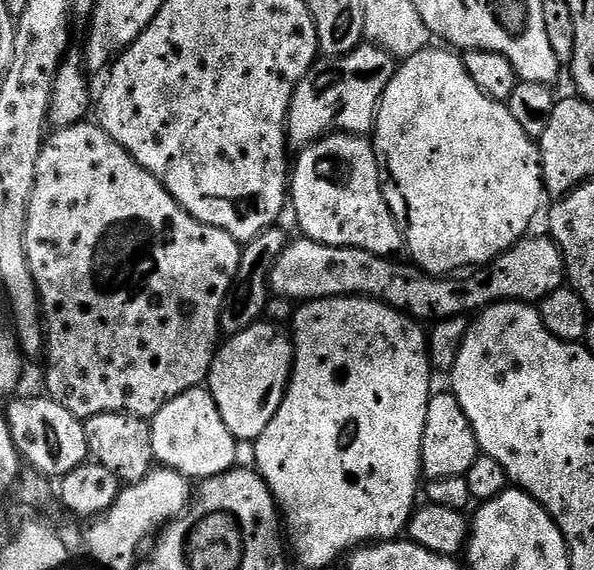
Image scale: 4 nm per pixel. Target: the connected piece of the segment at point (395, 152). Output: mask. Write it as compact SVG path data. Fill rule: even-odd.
M429 46L417 54L406 57L396 67L393 78L383 92L383 97L379 99L379 110L375 113L373 143L381 157L382 167L385 169L387 204L395 216L395 223L399 225L403 233L406 255L412 256L410 259L413 261L414 267L422 268L432 276L445 276L490 265L491 261L496 260L502 252L508 252L518 240L524 239L532 231L531 223L534 222L543 200L545 201L545 189L538 143L530 140L525 134L525 130L521 130L517 118L513 118L513 114L504 101L489 98L477 87L477 82L473 82L473 78L469 78L469 70L465 70L462 55L456 54L446 47L443 47L444 49L435 47Z

